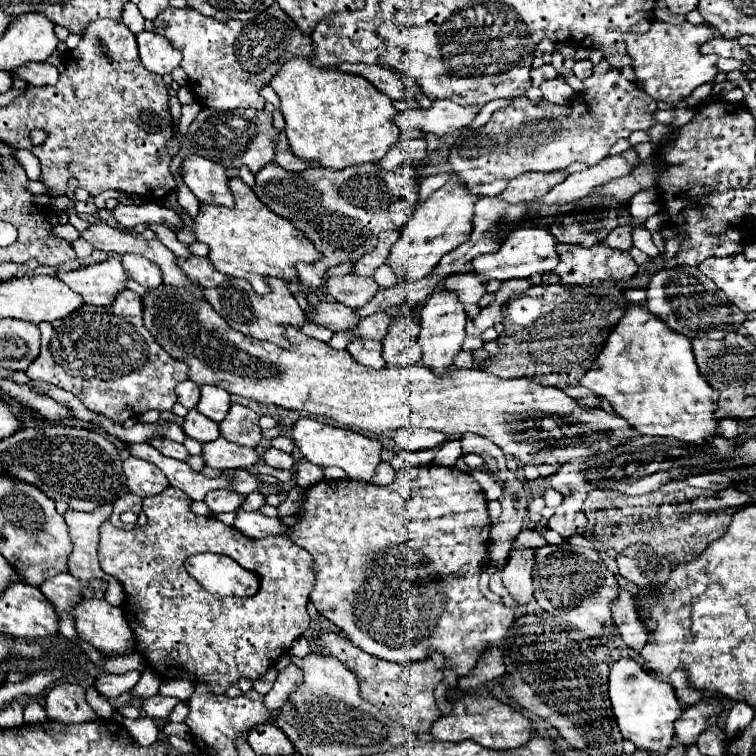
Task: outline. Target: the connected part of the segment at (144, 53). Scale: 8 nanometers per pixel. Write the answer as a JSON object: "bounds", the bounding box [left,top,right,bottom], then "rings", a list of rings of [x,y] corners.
{"bounds":[136,32,180,76],"rings":[[[140,32],[136,34],[136,42],[140,60],[146,70],[164,76],[180,64],[180,52],[172,48],[172,44],[164,36],[156,32]]]}

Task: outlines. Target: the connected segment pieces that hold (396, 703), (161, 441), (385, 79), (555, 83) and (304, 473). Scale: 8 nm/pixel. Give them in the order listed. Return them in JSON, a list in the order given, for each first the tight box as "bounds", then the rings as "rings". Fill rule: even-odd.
[{"bounds":[316,634,444,732],"rings":[[[320,634],[316,644],[320,650],[324,650],[324,654],[336,656],[350,672],[356,674],[356,678],[360,682],[360,696],[366,702],[378,706],[380,710],[384,710],[388,714],[398,716],[398,720],[406,722],[408,728],[418,730],[422,726],[422,732],[428,732],[432,722],[440,716],[440,710],[438,710],[436,698],[434,698],[434,688],[438,686],[438,682],[442,682],[444,676],[430,658],[426,658],[422,662],[406,662],[406,664],[386,662],[372,654],[366,654],[362,648],[354,646],[342,634]],[[402,672],[404,672],[404,678],[400,678]]]},{"bounds":[150,438,190,460],"rings":[[[152,438],[150,444],[152,444],[156,450],[160,450],[164,456],[174,458],[174,460],[186,460],[186,458],[190,456],[188,450],[186,450],[182,444],[172,442],[172,440],[166,440],[166,438]]]},{"bounds":[330,64,420,100],"rings":[[[336,64],[330,66],[332,70],[340,70],[340,72],[348,72],[348,74],[356,74],[366,78],[372,86],[376,86],[382,94],[386,94],[392,100],[404,100],[404,88],[412,90],[412,92],[420,92],[420,88],[414,86],[406,86],[404,82],[400,82],[398,74],[392,74],[392,70],[382,68],[382,66],[368,66],[368,64]]]},{"bounds":[540,78,574,104],"rings":[[[558,78],[542,82],[540,90],[542,90],[544,98],[552,104],[568,104],[574,96],[574,90],[564,80],[558,80]]]},{"bounds":[294,461,324,488],"rings":[[[309,461],[294,466],[296,482],[302,488],[308,488],[324,479],[323,469]]]}]

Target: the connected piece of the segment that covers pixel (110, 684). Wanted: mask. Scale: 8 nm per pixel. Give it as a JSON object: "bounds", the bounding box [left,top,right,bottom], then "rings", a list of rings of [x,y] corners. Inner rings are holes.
{"bounds":[94,672,140,698],"rings":[[[126,672],[126,674],[102,674],[94,680],[94,688],[104,698],[120,696],[122,692],[132,690],[140,680],[140,672]]]}

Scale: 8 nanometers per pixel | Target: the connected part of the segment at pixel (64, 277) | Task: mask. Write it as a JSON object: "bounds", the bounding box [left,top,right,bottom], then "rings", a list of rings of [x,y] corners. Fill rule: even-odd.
{"bounds":[56,258,128,306],"rings":[[[108,258],[70,272],[58,272],[56,276],[92,306],[108,306],[116,292],[124,290],[128,280],[128,274],[124,274],[118,258]]]}

